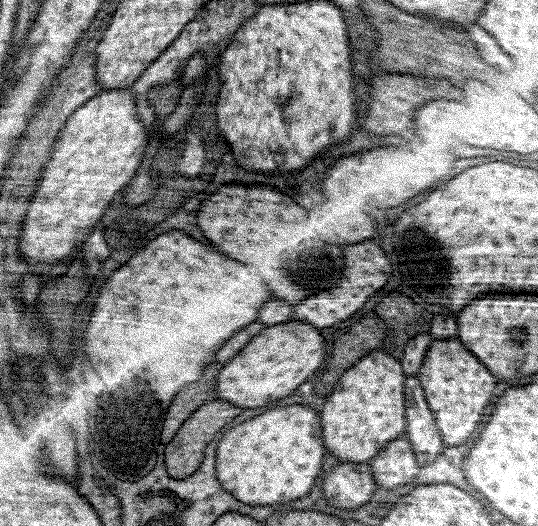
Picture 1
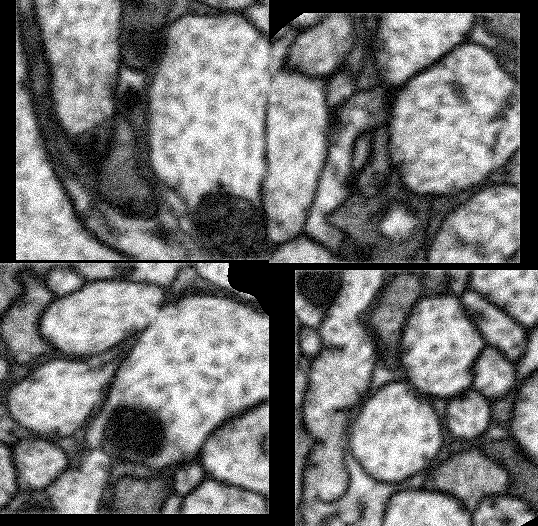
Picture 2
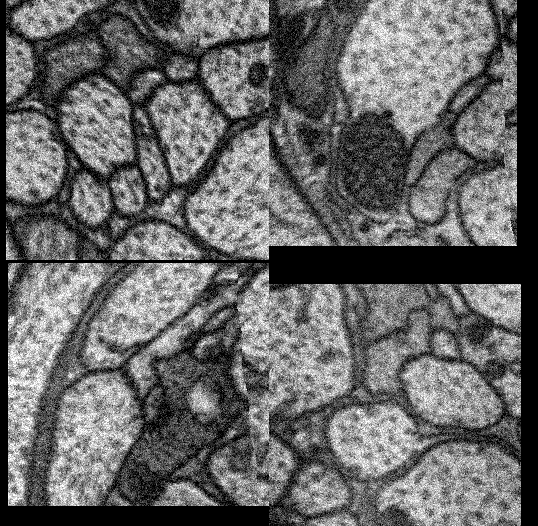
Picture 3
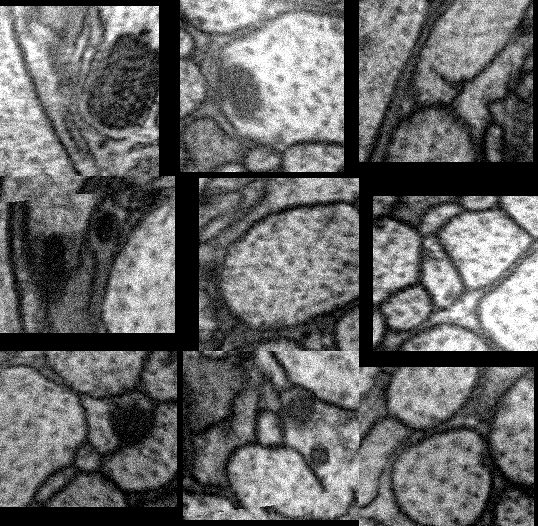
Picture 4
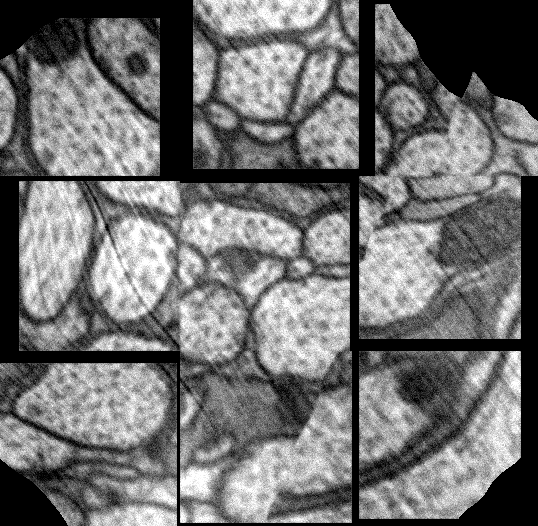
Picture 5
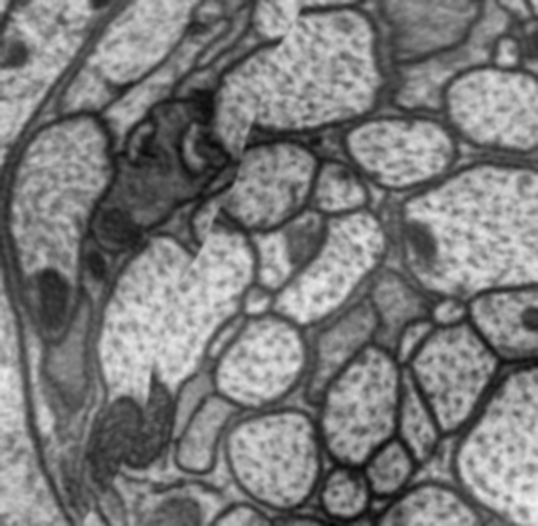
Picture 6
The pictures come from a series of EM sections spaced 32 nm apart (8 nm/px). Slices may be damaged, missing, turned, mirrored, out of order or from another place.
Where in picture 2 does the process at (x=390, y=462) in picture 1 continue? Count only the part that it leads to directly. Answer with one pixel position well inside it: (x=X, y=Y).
(x=494, y=376)

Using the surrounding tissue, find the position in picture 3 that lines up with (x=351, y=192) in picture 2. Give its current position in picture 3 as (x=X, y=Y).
(x=187, y=348)

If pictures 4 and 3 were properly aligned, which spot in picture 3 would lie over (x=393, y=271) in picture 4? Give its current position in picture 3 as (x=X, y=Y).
(x=114, y=140)

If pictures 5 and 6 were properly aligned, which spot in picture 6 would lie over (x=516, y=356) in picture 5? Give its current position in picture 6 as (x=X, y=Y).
(x=15, y=394)

